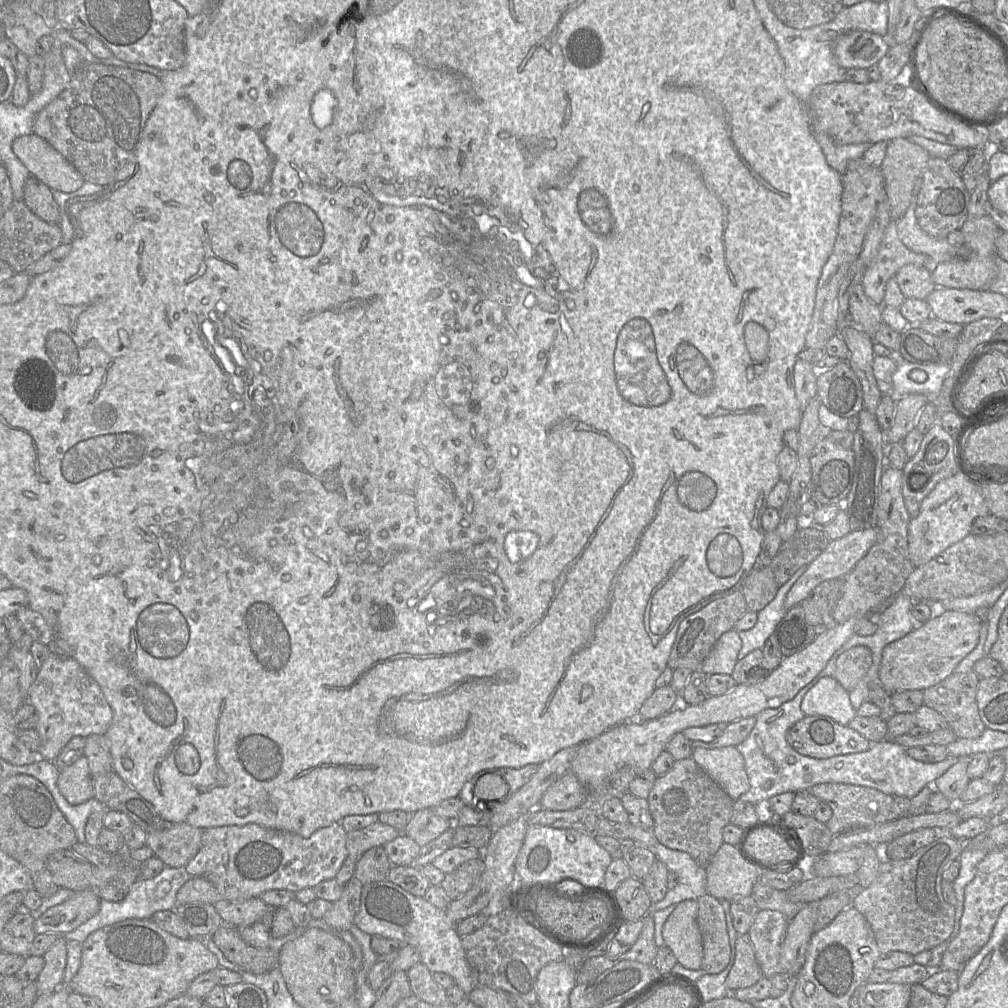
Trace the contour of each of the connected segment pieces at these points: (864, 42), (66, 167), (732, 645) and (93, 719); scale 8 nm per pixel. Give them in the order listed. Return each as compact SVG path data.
M853 30L840 35L834 42L834 55L844 69L868 69L887 53L887 38L868 31Z
M35 133L16 138L11 147L30 172L30 176L34 176L50 189L70 193L85 182L63 155Z
M737 630L725 632L718 639L699 670L705 675L731 675L738 661L737 656L741 647L742 642Z
M50 654L38 670L27 699L38 714L35 727L40 737L39 759L54 761L62 748L76 736L105 735L113 718L112 708L98 683L72 658Z

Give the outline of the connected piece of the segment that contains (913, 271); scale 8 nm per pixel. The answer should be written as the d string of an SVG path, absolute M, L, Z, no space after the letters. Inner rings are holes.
M908 264L895 275L901 292L907 298L926 300L937 288L932 273L923 266Z

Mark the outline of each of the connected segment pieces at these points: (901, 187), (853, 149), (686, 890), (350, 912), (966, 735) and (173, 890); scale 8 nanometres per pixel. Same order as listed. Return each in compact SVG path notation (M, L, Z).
M908 138L888 142L880 169L884 174L892 220L899 221L910 206L915 182L922 177L930 158L924 148Z
M812 131L826 157L827 163L840 175L847 171L851 160L862 158L863 154L872 145L871 143L838 144L832 137L821 131Z
M657 843L653 851L661 862L663 862L669 872L674 872L678 877L678 884L673 890L668 890L663 900L652 903L651 912L663 910L672 904L678 904L685 900L697 900L702 895L706 894L706 867L702 867L696 863L691 855L687 852L673 850L666 846Z
M354 876L344 886L341 897L335 901L322 919L331 927L349 930L360 908L362 883Z
M974 672L956 673L923 691L923 704L938 712L948 723L957 739L974 739L986 729L976 702L980 677Z
M165 866L160 874L148 880L136 880L127 896L119 902L109 902L100 899L100 909L96 915L88 919L86 922L78 926L75 930L65 935L68 940L78 941L82 944L84 940L93 932L105 926L124 921L126 919L151 919L152 915L157 911L173 910L176 903L176 894L192 876L188 874L186 868L171 868Z

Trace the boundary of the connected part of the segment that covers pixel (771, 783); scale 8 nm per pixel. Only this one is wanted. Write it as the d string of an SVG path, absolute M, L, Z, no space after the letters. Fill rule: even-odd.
M828 661L825 668L798 694L791 700L783 703L777 708L765 709L758 713L754 728L749 733L748 737L736 748L744 758L745 770L749 779L750 789L741 795L738 800L756 804L762 800L769 800L771 797L785 792L798 792L808 790L812 786L821 783L844 783L858 786L864 786L877 789L885 794L902 796L908 799L916 796L924 787L933 785L934 781L942 776L951 766L953 766L958 757L948 756L945 760L938 763L924 763L911 758L904 747L897 744L893 739L885 739L877 744L872 744L865 751L854 754L838 755L826 759L816 759L799 754L786 740L787 731L799 720L805 717L801 710L801 702L805 694L814 686L814 681L817 681L823 676L825 670L828 669L830 662Z

